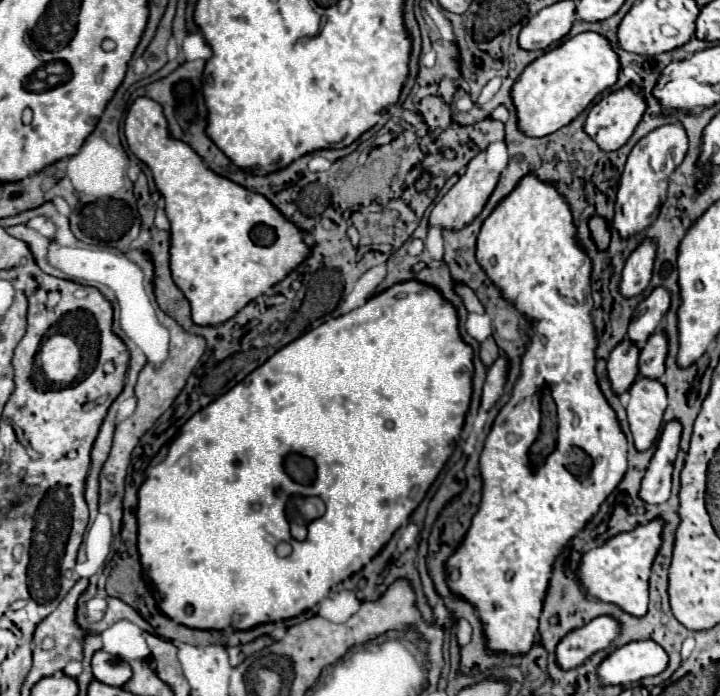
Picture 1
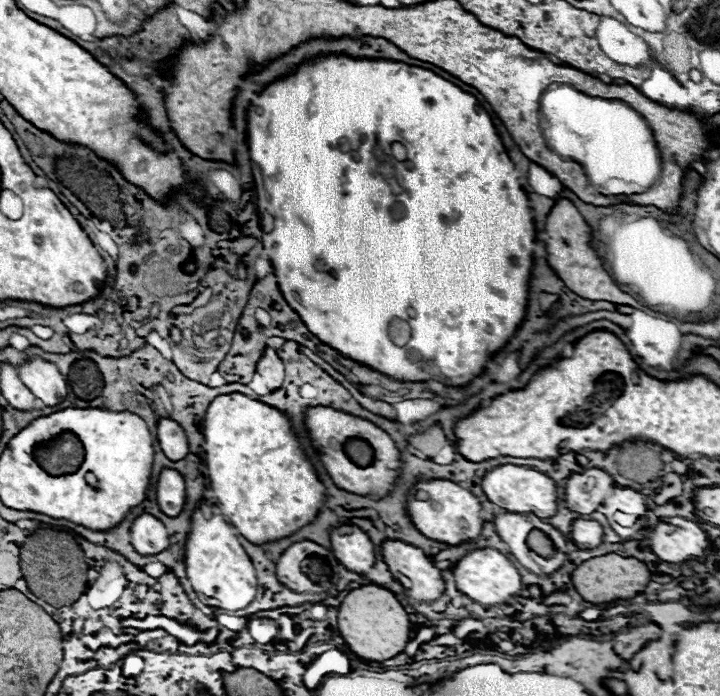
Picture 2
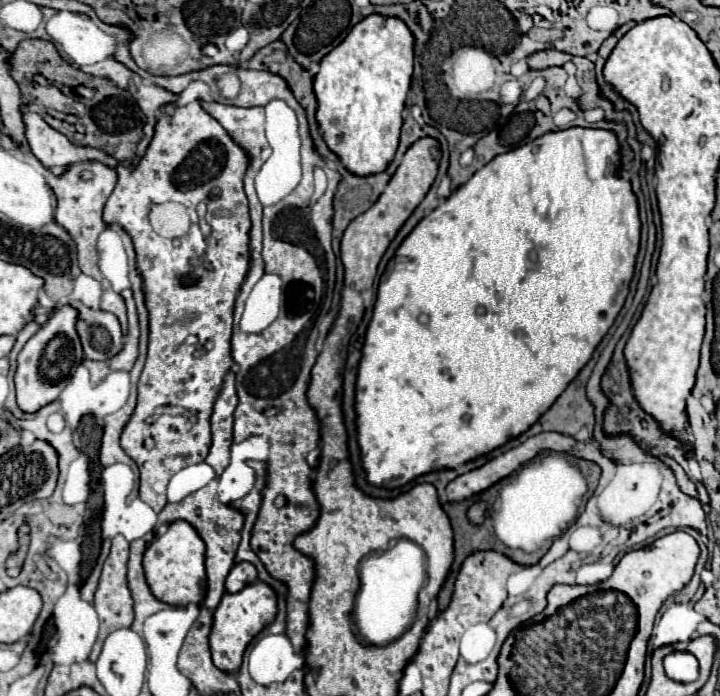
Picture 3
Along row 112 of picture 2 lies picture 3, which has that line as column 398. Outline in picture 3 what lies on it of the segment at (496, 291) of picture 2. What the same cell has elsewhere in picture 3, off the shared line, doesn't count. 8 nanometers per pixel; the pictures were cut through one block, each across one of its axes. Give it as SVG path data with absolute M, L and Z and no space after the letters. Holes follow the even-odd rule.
M568 128L568 130L560 130L560 132L548 132L540 138L536 138L534 142L528 142L520 148L514 148L512 152L500 154L496 156L492 162L488 162L482 170L478 170L466 184L462 184L456 192L452 192L452 196L448 196L444 202L438 204L436 210L432 210L426 218L422 218L418 222L418 226L406 236L406 240L400 244L400 248L396 250L394 258L388 262L384 274L380 276L380 284L378 284L378 296L376 296L376 304L374 304L374 312L372 318L368 322L366 328L366 336L364 336L364 346L362 346L362 358L358 364L358 376L356 376L356 398L354 398L354 408L356 408L356 438L358 438L358 446L360 446L360 460L362 460L362 468L366 472L366 480L372 486L378 488L400 488L408 482L412 482L414 478L422 476L422 474L430 474L434 470L448 470L448 468L458 468L460 464L466 464L470 460L474 460L476 456L488 454L496 448L500 448L502 444L506 444L510 438L520 436L522 432L526 432L554 402L556 398L566 390L566 386L576 378L576 374L580 372L580 368L590 360L592 352L596 350L598 342L604 338L604 334L608 332L608 328L614 324L614 318L618 316L626 296L628 296L628 286L630 280L634 276L634 264L636 264L636 254L638 254L638 244L640 244L640 218L638 218L638 202L636 196L632 194L630 182L618 178L618 164L620 164L620 154L618 154L618 140L614 136L614 132L608 130L596 130L596 128ZM422 316L428 318L428 322L422 322Z

